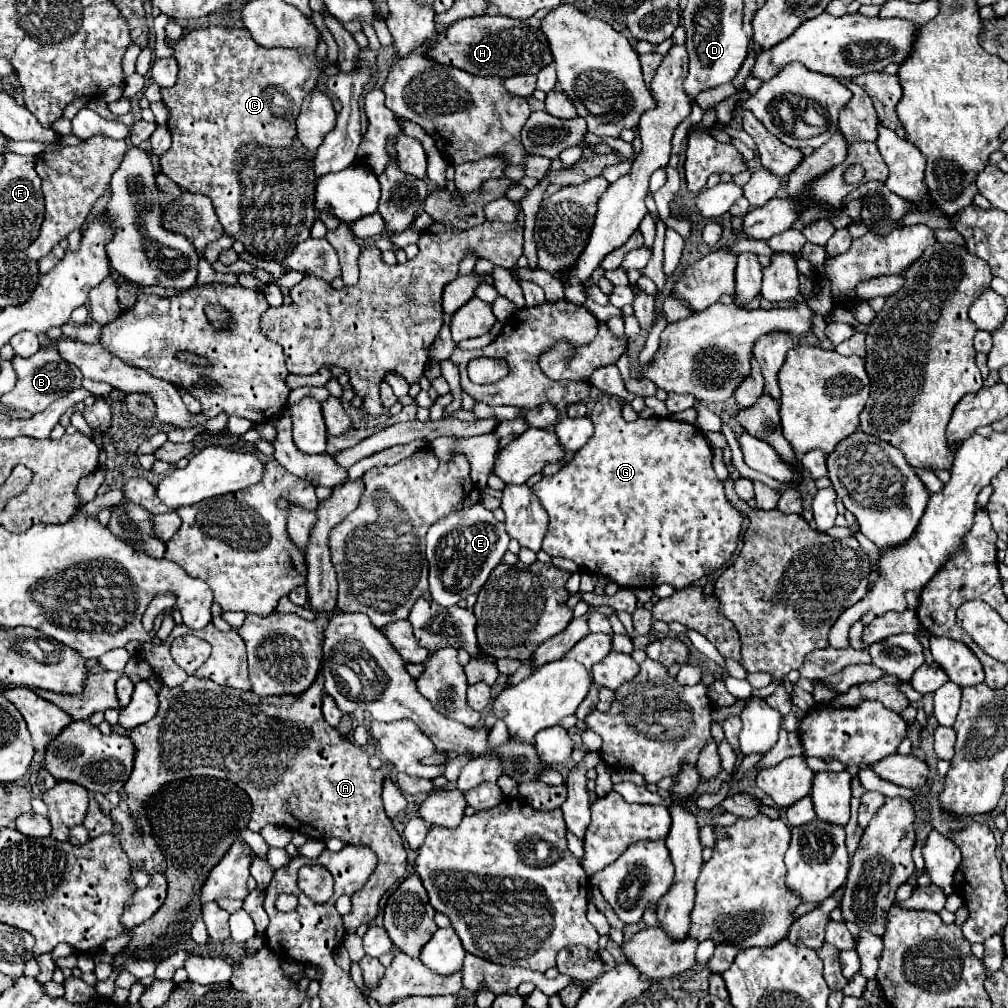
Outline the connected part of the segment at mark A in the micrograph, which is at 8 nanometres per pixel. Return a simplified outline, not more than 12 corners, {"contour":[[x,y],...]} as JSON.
{"contour":[[193,675],[129,733],[121,799],[219,777],[247,827],[369,845],[353,933],[405,879],[385,775],[303,697]]}

